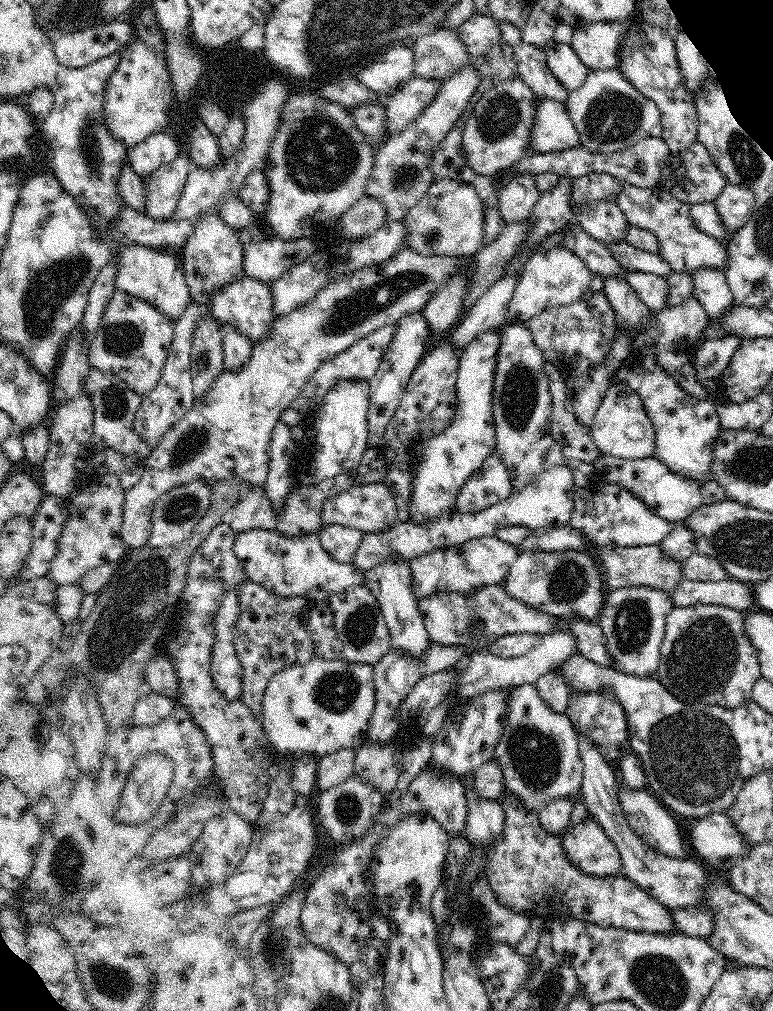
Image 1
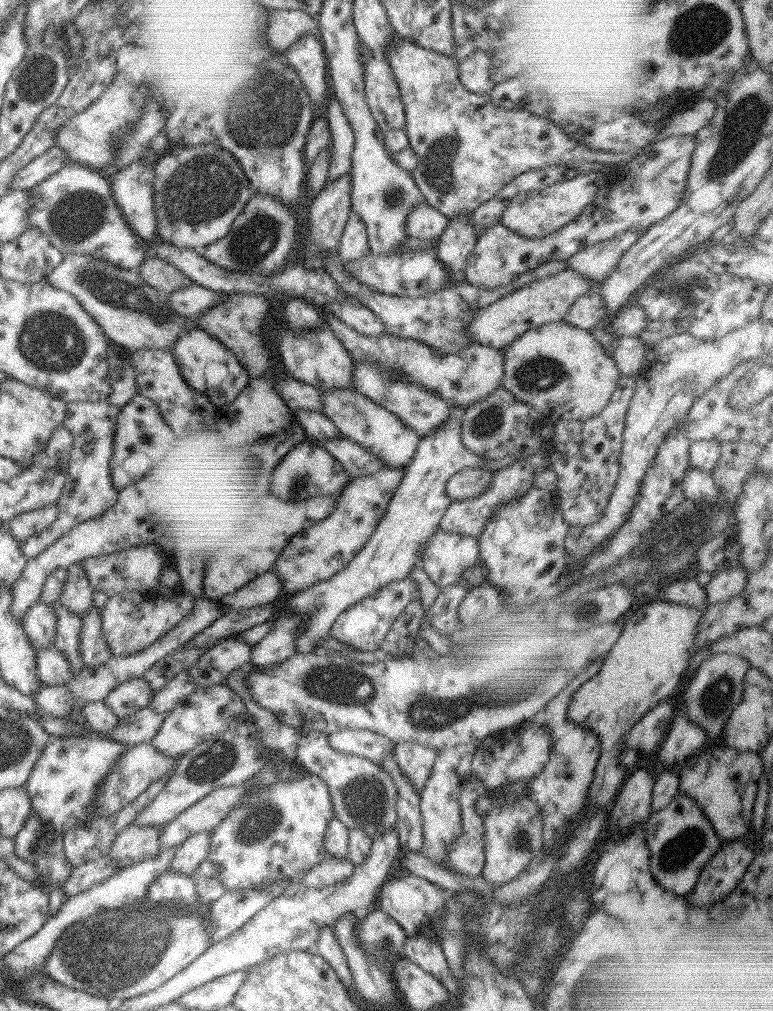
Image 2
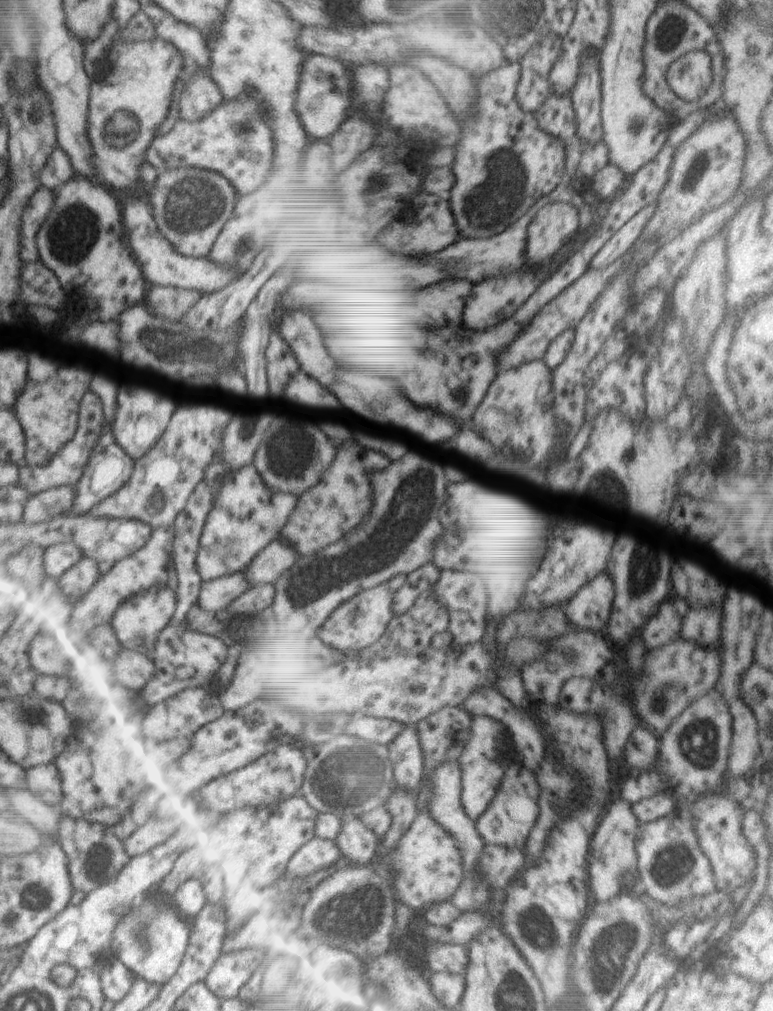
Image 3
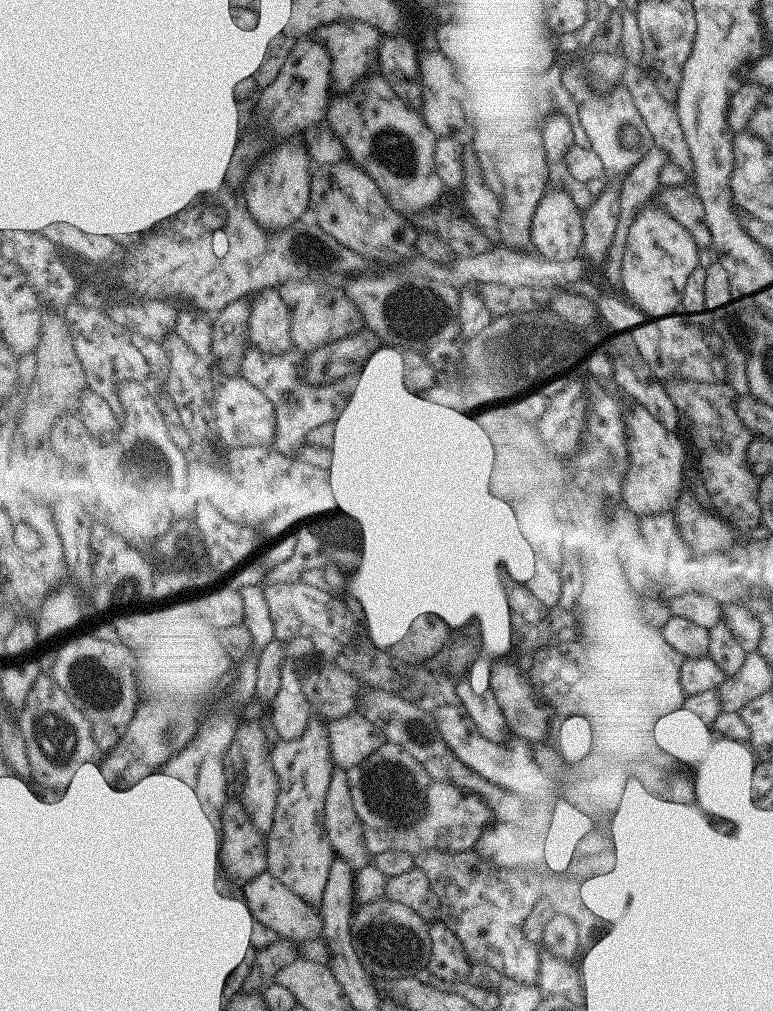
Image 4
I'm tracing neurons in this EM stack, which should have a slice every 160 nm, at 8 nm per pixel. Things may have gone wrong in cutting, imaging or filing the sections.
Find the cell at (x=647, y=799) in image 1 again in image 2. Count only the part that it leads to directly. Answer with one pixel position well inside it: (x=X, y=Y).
(x=343, y=136)

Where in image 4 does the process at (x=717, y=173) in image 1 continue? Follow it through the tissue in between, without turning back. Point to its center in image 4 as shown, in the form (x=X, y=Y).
(x=753, y=680)

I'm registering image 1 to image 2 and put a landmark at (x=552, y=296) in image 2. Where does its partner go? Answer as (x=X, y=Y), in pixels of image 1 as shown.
(x=370, y=767)

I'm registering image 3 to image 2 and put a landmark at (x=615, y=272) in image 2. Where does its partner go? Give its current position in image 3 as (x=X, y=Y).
(x=589, y=302)

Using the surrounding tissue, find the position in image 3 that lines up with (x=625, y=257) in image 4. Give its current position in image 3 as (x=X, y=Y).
(x=136, y=257)

